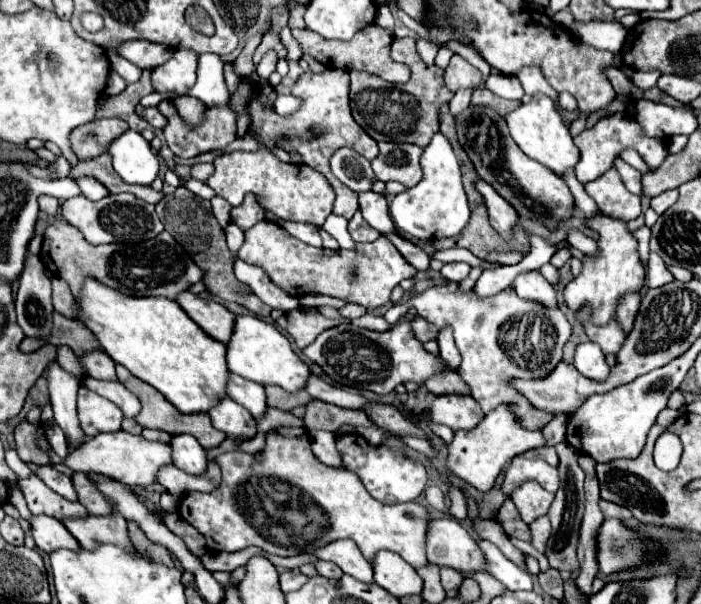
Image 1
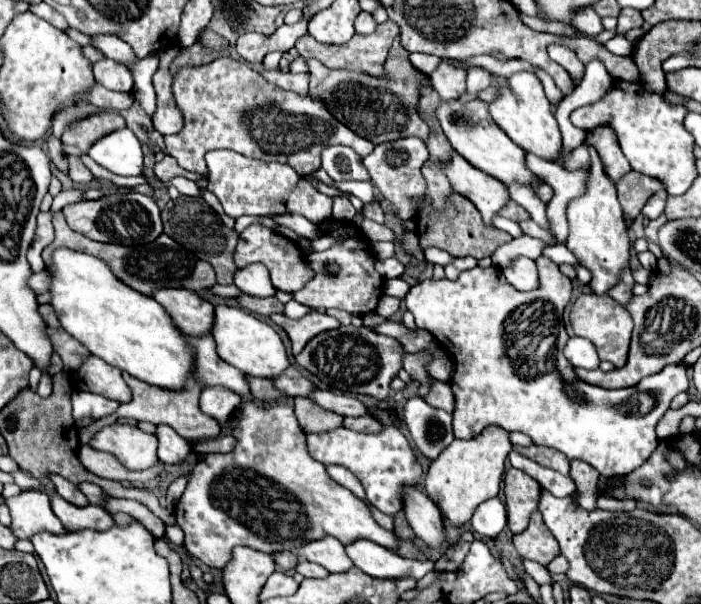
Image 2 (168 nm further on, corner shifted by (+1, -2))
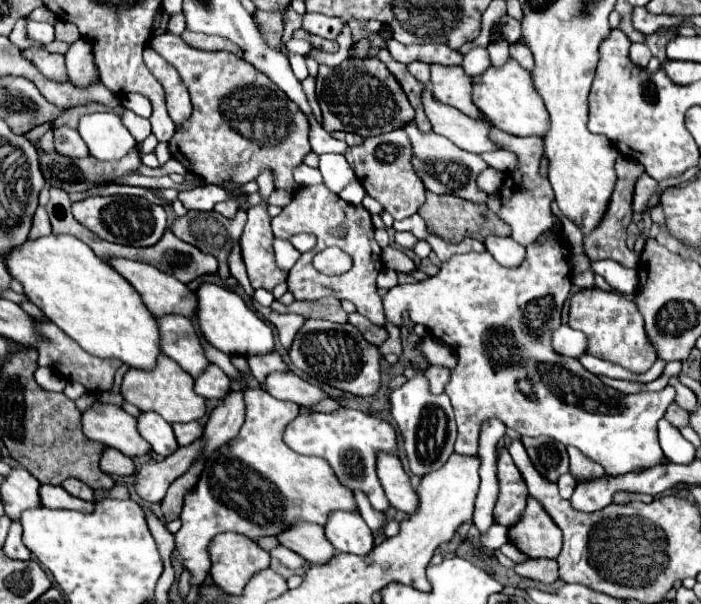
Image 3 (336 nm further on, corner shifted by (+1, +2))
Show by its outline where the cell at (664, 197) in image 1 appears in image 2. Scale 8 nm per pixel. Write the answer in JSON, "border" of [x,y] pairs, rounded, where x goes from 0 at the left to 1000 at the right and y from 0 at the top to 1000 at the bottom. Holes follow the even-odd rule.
{"border":[[[936,316],[919,339],[916,356],[924,363],[936,363],[947,353],[947,339],[950,339],[950,316]]]}

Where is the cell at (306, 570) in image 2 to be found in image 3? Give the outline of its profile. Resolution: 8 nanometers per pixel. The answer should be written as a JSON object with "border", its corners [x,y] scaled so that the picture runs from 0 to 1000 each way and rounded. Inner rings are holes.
{"border":[[[402,902],[394,906],[391,912],[385,912],[385,919],[394,922],[394,925],[399,925],[411,942],[428,942],[428,939],[437,935],[437,925],[434,922],[428,922],[425,916],[419,916],[419,912],[414,912],[414,909],[402,906]]]}

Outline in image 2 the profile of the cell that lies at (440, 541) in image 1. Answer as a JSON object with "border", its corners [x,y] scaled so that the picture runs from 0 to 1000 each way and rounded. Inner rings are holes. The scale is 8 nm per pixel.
{"border":[[[579,806],[579,813],[573,813],[573,843],[593,889],[605,892],[611,906],[628,906],[636,896],[628,846],[622,833],[602,813],[593,806]]]}

